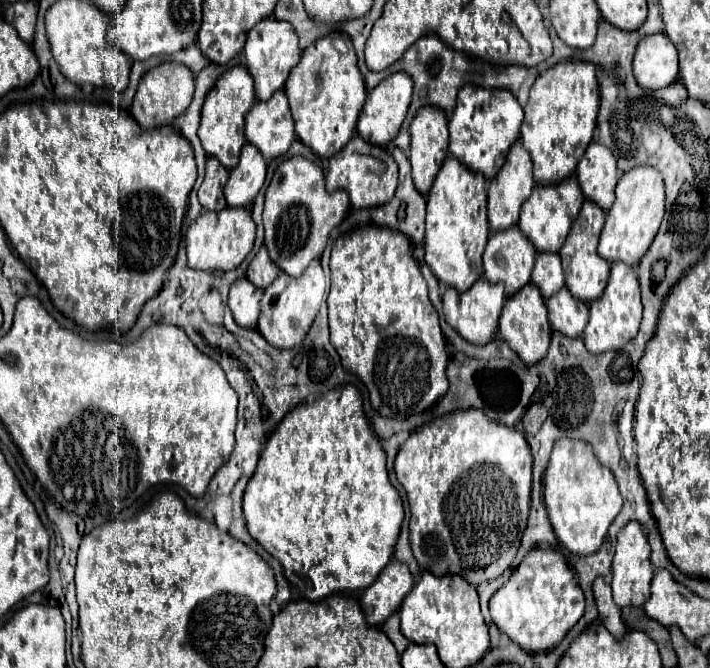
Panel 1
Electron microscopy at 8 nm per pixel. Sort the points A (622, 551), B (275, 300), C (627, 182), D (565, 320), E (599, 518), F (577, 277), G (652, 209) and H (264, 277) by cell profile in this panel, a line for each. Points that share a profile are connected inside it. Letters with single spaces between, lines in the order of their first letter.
A
B
C G
D
E
F
H

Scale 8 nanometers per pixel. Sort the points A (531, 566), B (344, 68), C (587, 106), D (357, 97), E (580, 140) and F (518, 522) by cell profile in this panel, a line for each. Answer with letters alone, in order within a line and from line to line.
A
B D
C E
F

